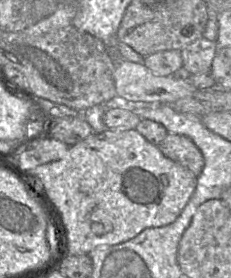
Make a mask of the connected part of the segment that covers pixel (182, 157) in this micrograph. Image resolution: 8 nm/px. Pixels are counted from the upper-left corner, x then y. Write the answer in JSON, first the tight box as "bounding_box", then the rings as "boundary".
{"bounding_box":[157,133,203,177],"boundary":[[[168,133],[157,147],[165,157],[187,168],[196,177],[202,172],[203,155],[188,137]]]}

